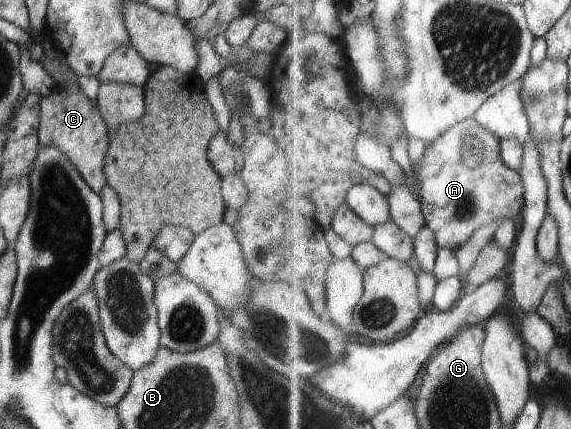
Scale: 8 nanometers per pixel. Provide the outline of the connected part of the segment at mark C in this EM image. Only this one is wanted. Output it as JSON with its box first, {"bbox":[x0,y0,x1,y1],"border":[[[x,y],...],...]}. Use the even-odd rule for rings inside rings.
{"bbox":[38,89,111,194],"border":[[[54,89],[52,94],[43,97],[39,102],[39,121],[38,144],[41,147],[54,147],[59,153],[66,155],[85,183],[100,194],[107,184],[104,159],[111,138],[97,104],[91,102],[81,89],[69,94]]]}

